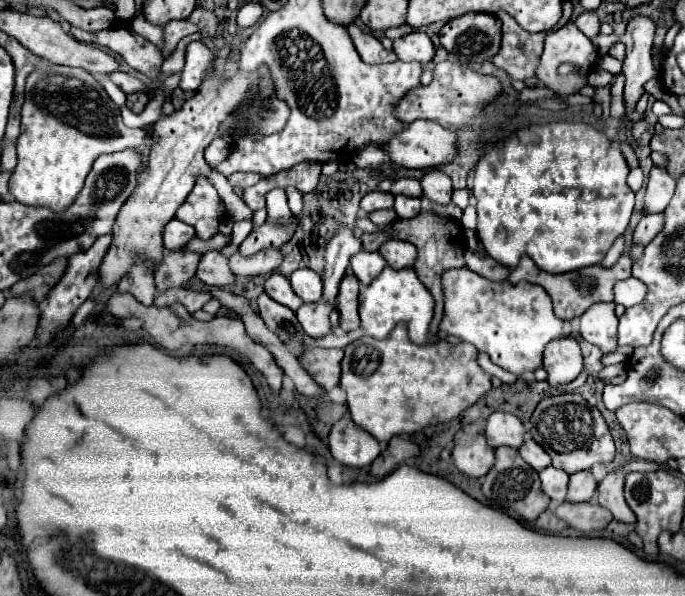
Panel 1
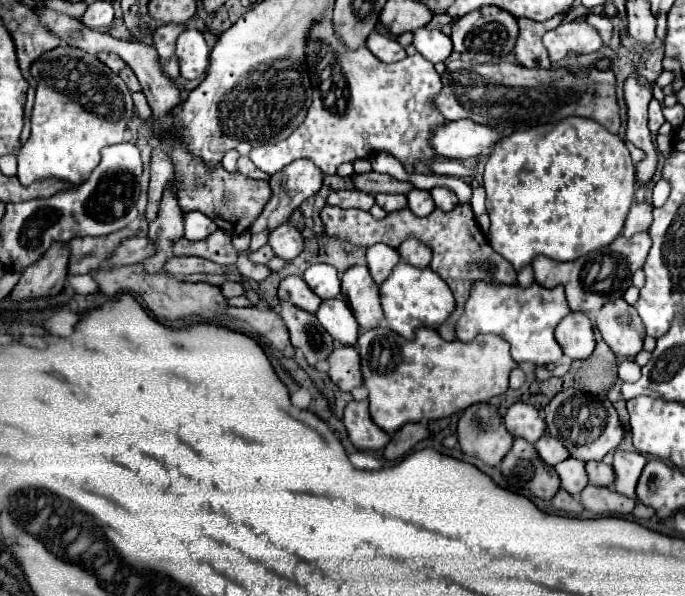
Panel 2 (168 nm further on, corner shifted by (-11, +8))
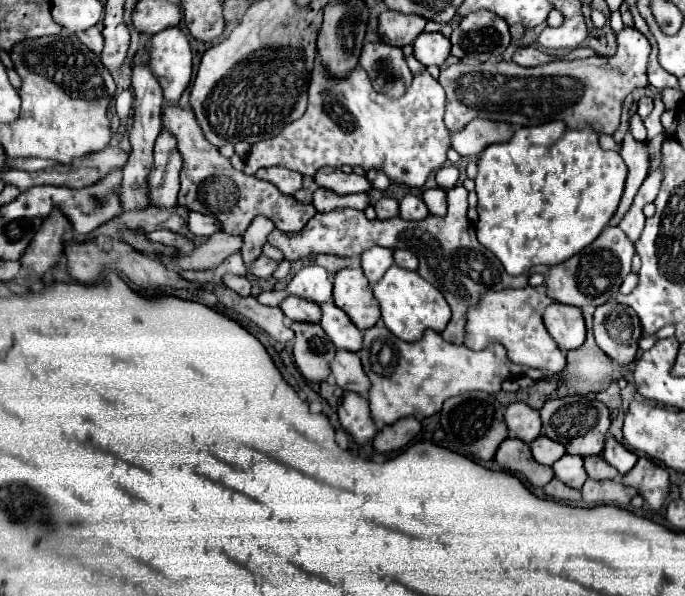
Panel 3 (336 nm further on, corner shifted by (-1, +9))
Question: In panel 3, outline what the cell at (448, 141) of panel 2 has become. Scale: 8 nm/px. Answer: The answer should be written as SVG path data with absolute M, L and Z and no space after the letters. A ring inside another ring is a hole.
M473 120L461 130L451 130L451 148L461 156L475 156L483 152L489 144L505 142L511 138L511 130L505 122L489 122L489 120Z

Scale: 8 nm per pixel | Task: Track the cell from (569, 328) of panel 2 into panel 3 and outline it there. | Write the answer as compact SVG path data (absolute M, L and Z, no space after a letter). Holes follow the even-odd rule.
M559 302L551 304L543 314L543 322L547 332L563 352L579 348L585 342L585 320L581 310L573 306Z

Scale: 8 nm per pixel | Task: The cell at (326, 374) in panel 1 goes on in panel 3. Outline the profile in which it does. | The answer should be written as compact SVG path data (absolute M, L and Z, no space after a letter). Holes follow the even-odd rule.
M337 350L329 368L331 368L331 374L333 374L339 388L349 390L349 392L357 392L361 396L367 396L367 390L369 390L371 382L365 376L365 372L361 368L361 360L355 352Z

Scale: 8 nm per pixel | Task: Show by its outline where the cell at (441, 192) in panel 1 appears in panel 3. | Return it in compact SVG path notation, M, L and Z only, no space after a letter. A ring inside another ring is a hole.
M443 188L425 190L423 192L423 200L425 200L425 204L427 204L431 214L445 216L445 212L447 212L447 192Z

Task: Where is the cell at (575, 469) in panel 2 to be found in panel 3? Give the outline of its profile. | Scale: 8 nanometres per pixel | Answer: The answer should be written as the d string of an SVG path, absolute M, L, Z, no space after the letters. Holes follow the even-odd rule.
M565 454L551 468L555 472L555 478L559 478L563 484L567 484L571 488L581 488L587 480L587 474L583 468L583 458Z

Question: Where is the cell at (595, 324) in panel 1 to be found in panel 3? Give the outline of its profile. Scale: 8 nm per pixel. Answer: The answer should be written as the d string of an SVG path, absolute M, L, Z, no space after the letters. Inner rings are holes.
M613 296L597 306L593 314L593 334L597 346L611 360L627 366L635 360L643 330L637 314L629 306L619 304Z

